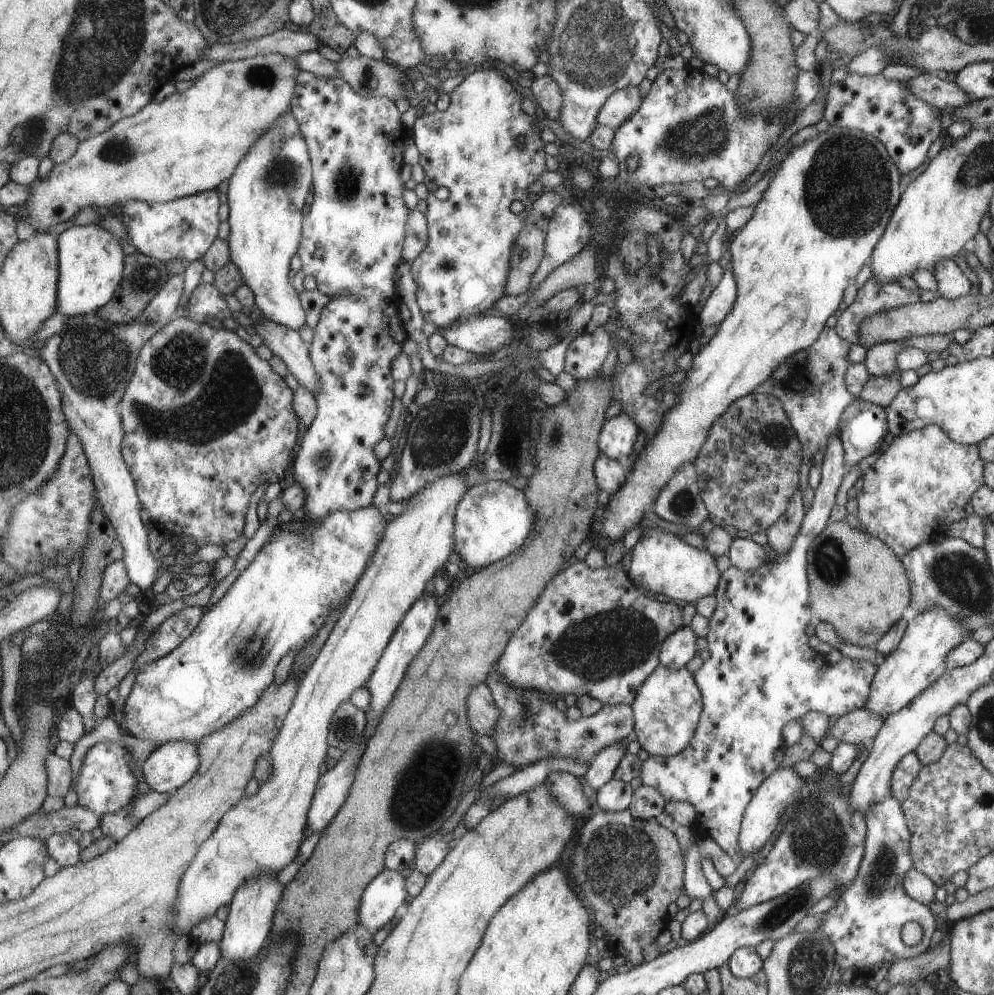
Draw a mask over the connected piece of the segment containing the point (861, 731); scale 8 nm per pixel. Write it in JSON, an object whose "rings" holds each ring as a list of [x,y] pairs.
{"rings":[[[864,707],[852,710],[837,717],[823,738],[816,740],[816,744],[820,745],[821,741],[827,736],[835,738],[838,742],[852,745],[870,742],[881,728],[883,720],[882,716],[866,711]]]}

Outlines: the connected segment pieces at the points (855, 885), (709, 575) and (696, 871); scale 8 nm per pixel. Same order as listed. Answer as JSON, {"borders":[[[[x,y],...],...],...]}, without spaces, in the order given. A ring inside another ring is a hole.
{"borders":[[[[891,796],[881,803],[877,803],[869,811],[866,811],[864,821],[866,822],[867,832],[864,838],[864,856],[860,868],[854,879],[844,885],[836,894],[835,906],[823,913],[824,920],[817,928],[824,932],[825,936],[828,936],[836,950],[836,976],[846,968],[853,970],[854,977],[859,974],[867,974],[867,972],[873,974],[884,962],[892,963],[899,959],[916,957],[926,948],[929,948],[930,936],[936,927],[929,907],[913,900],[904,891],[904,876],[912,867],[912,855],[909,842],[911,836],[900,802]],[[905,922],[917,922],[921,926],[922,938],[918,944],[907,946],[901,941],[899,931]]],[[[647,528],[631,547],[631,559],[626,575],[633,586],[650,595],[661,594],[671,602],[696,602],[716,590],[720,578],[716,559],[707,551],[693,548],[677,535],[659,528]]],[[[691,834],[695,838],[695,845],[688,848],[687,853],[684,857],[684,889],[686,894],[690,899],[704,899],[706,896],[712,894],[714,890],[709,887],[703,872],[701,871],[701,861],[703,860],[702,856],[698,851],[698,838],[695,834]]]]}

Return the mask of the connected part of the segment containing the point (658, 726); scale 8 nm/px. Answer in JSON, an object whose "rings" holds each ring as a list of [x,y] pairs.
{"rings":[[[657,665],[647,679],[640,684],[631,704],[633,730],[640,748],[649,755],[670,757],[688,746],[695,734],[701,710],[701,692],[696,680],[685,666],[670,669]]]}

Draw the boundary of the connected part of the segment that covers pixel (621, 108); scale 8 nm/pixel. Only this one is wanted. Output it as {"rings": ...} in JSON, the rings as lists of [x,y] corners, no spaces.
{"rings":[[[635,86],[623,87],[613,92],[610,98],[600,108],[596,116],[596,126],[605,125],[616,129],[629,114],[633,114],[640,108],[643,99],[640,99],[639,88]]]}

